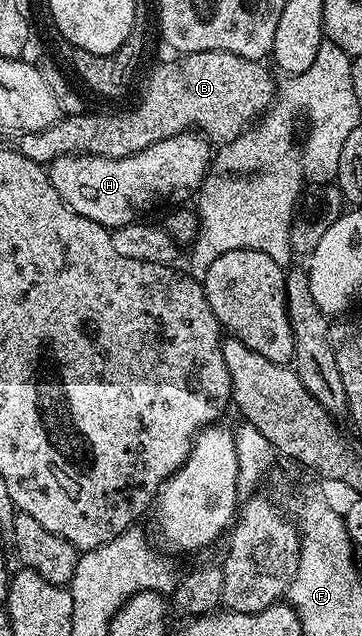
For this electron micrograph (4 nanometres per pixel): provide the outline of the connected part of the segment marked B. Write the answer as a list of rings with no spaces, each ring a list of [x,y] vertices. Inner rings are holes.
[[[188,51],[175,57],[172,63],[163,63],[152,69],[151,76],[147,79],[147,88],[143,91],[143,100],[132,111],[123,111],[120,115],[84,113],[60,117],[45,129],[20,134],[17,150],[25,157],[44,165],[51,164],[62,155],[100,155],[116,159],[129,157],[133,153],[149,149],[149,145],[192,129],[198,129],[216,144],[225,144],[230,139],[239,138],[276,102],[275,79],[263,66],[260,60],[237,57],[237,53],[228,51]]]

